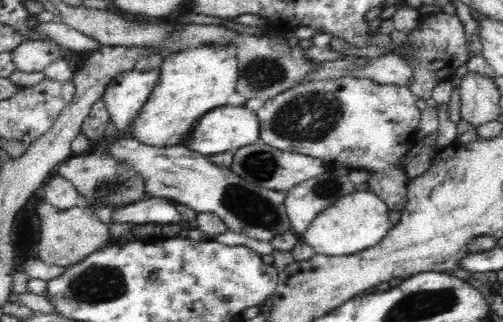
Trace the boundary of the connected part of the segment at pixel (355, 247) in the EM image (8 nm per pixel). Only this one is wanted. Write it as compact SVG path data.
M370 190L355 191L321 211L300 234L300 239L315 251L315 255L347 256L367 250L379 244L394 225L389 221L390 209L377 194Z

